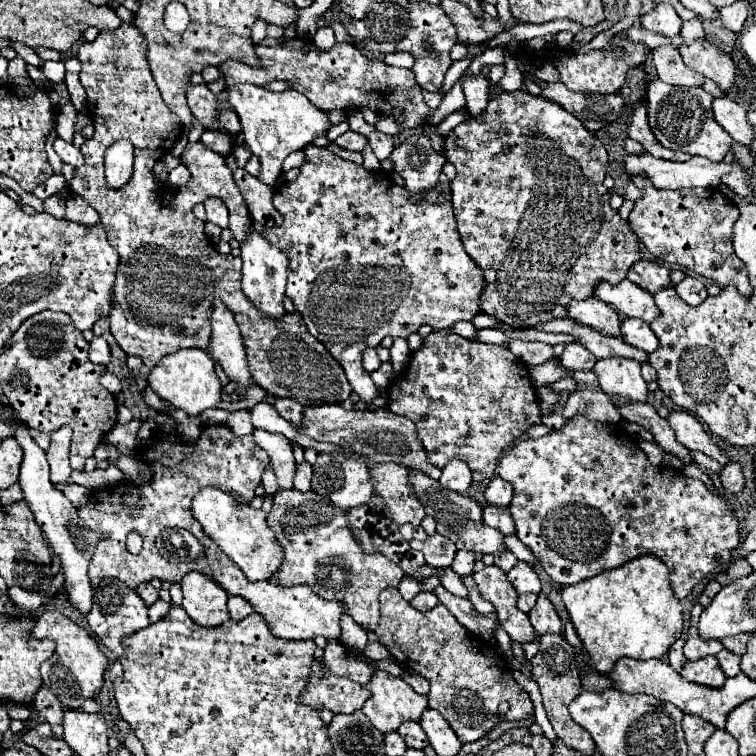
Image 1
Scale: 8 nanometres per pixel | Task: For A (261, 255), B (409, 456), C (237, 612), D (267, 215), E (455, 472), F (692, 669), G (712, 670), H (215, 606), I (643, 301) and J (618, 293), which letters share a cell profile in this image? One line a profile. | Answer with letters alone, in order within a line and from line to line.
A
B
C
D
E
F G
H
I J

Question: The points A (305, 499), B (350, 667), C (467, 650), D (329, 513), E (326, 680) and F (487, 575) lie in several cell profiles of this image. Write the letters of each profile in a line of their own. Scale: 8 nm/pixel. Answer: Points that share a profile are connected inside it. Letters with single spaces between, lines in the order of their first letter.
A D
B
C
E
F

